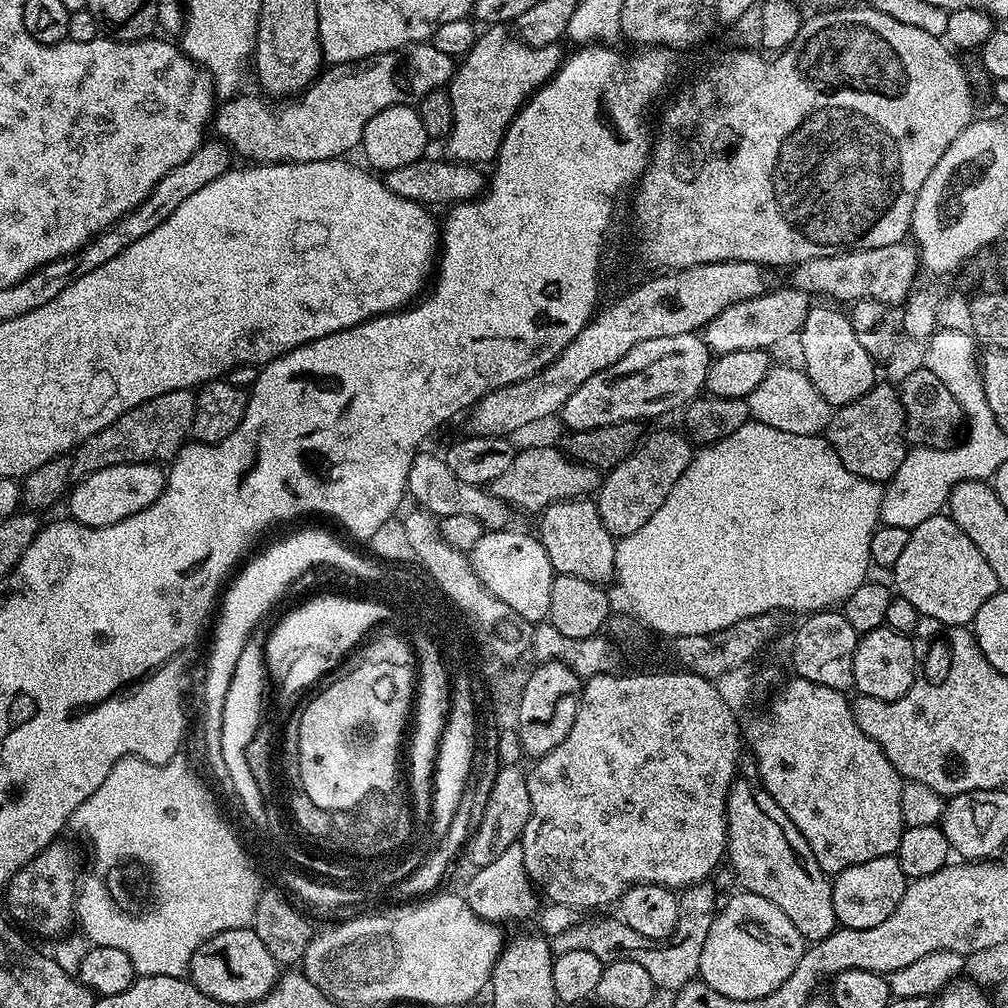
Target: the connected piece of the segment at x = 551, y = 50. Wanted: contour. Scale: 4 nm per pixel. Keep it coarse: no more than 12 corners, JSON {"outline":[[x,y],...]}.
{"outline":[[485,27],[446,88],[453,161],[495,161],[560,44]]}

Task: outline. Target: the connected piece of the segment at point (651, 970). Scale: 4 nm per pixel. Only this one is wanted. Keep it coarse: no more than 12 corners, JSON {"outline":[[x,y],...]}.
{"outline":[[717,889],[679,893],[669,940],[642,938],[619,918],[581,919],[551,937],[553,957],[638,962],[675,994],[700,974]]}

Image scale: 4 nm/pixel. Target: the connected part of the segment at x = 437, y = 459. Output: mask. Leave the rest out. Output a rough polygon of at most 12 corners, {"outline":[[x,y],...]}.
{"outline":[[417,452],[408,488],[445,516],[467,514],[488,530],[509,505],[462,482],[443,455]]}

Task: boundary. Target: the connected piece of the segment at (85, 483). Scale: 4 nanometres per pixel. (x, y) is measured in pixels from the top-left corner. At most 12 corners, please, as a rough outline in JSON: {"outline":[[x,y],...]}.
{"outline":[[156,462],[110,466],[71,489],[67,515],[91,528],[164,492]]}

